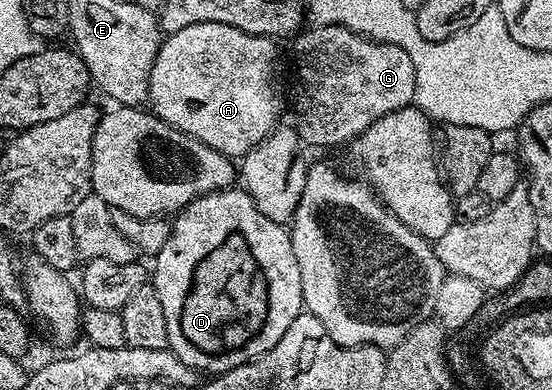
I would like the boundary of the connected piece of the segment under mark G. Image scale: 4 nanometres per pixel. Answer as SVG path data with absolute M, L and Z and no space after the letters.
M320 24L311 29L297 33L292 40L302 79L302 84L294 88L294 116L303 145L345 145L384 114L414 104L416 70L412 58L400 46L382 44L339 24Z

